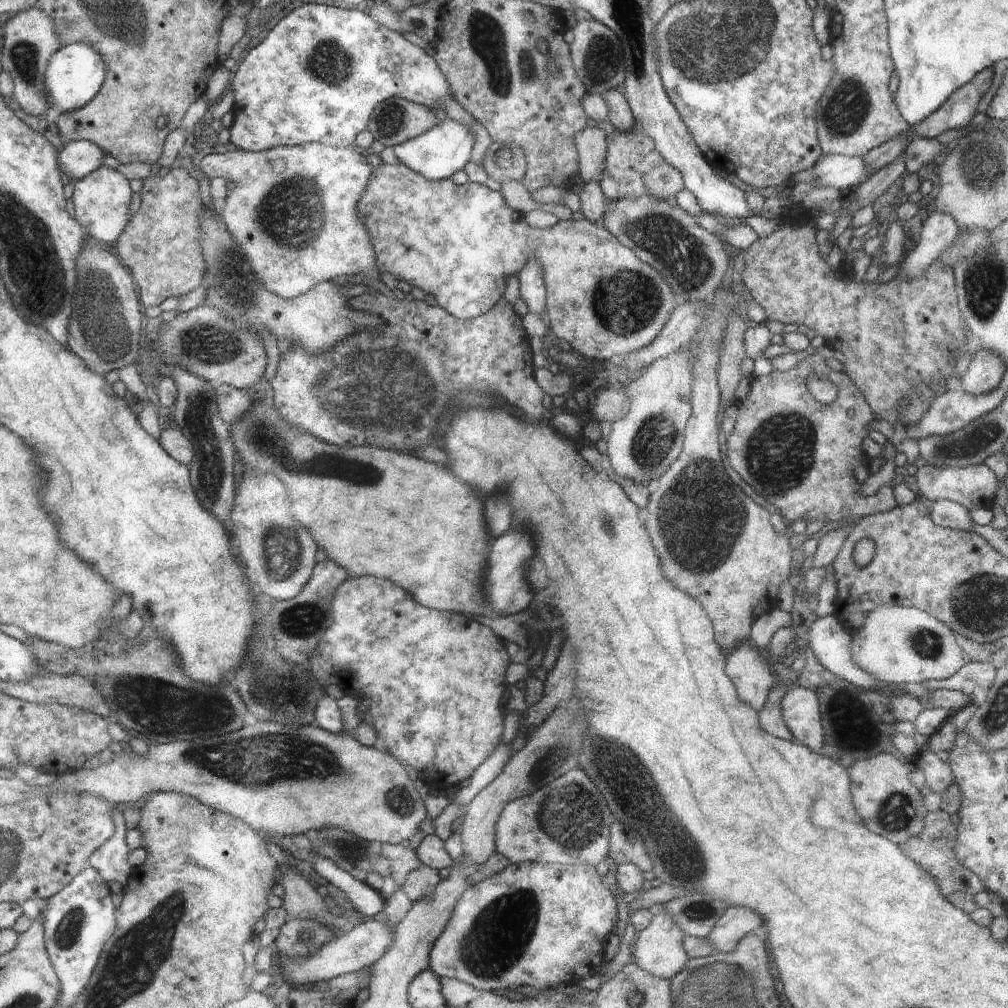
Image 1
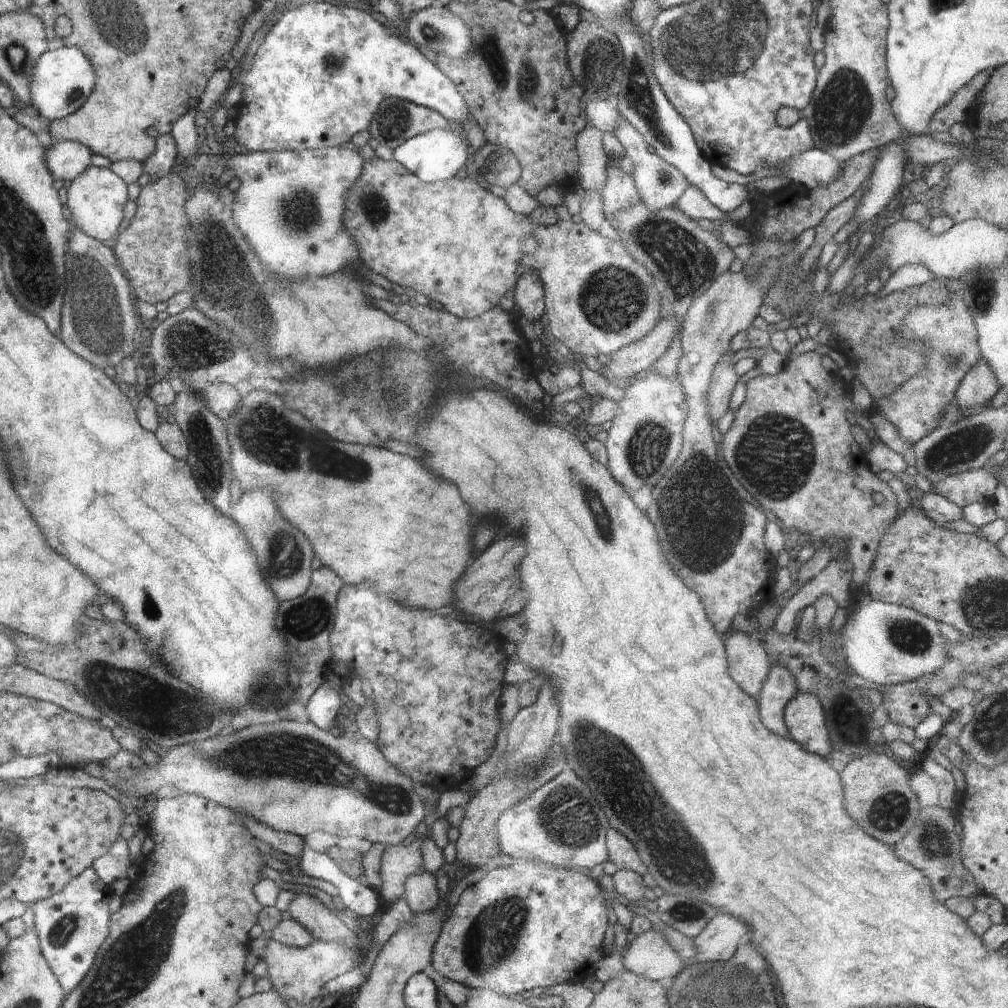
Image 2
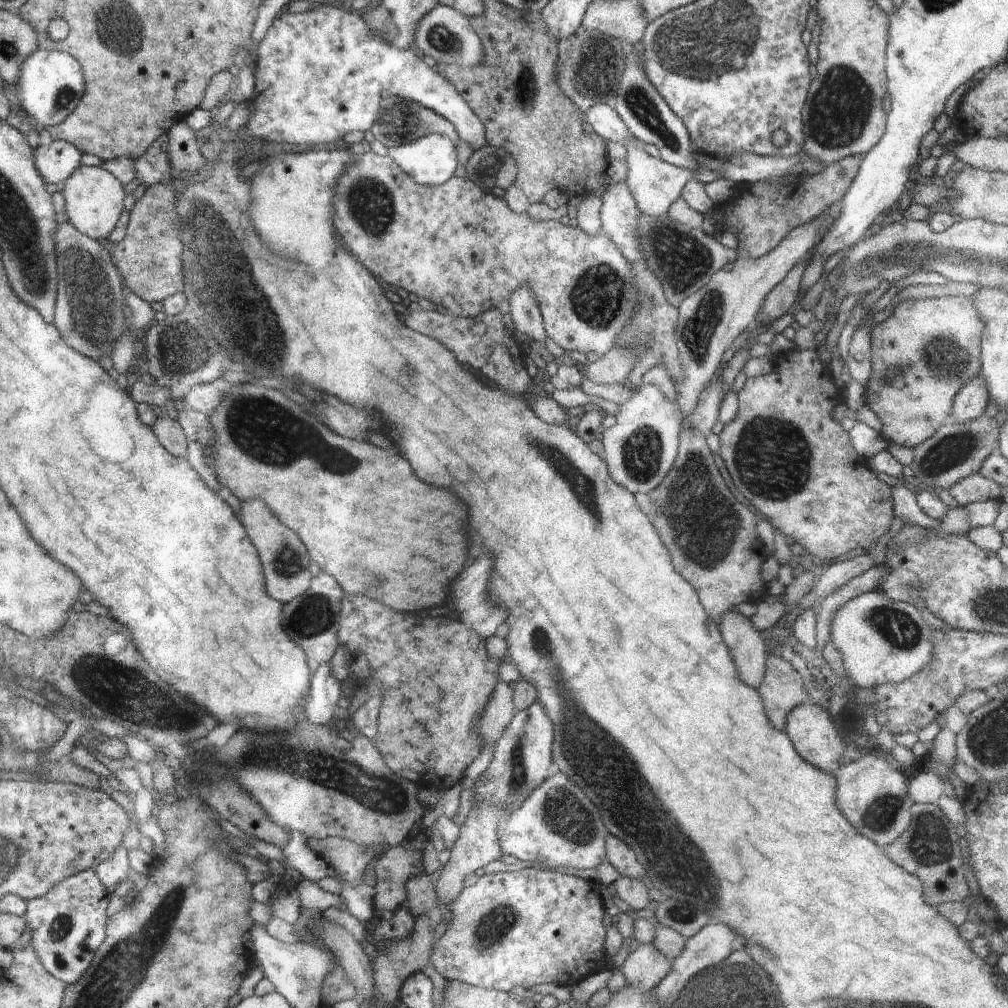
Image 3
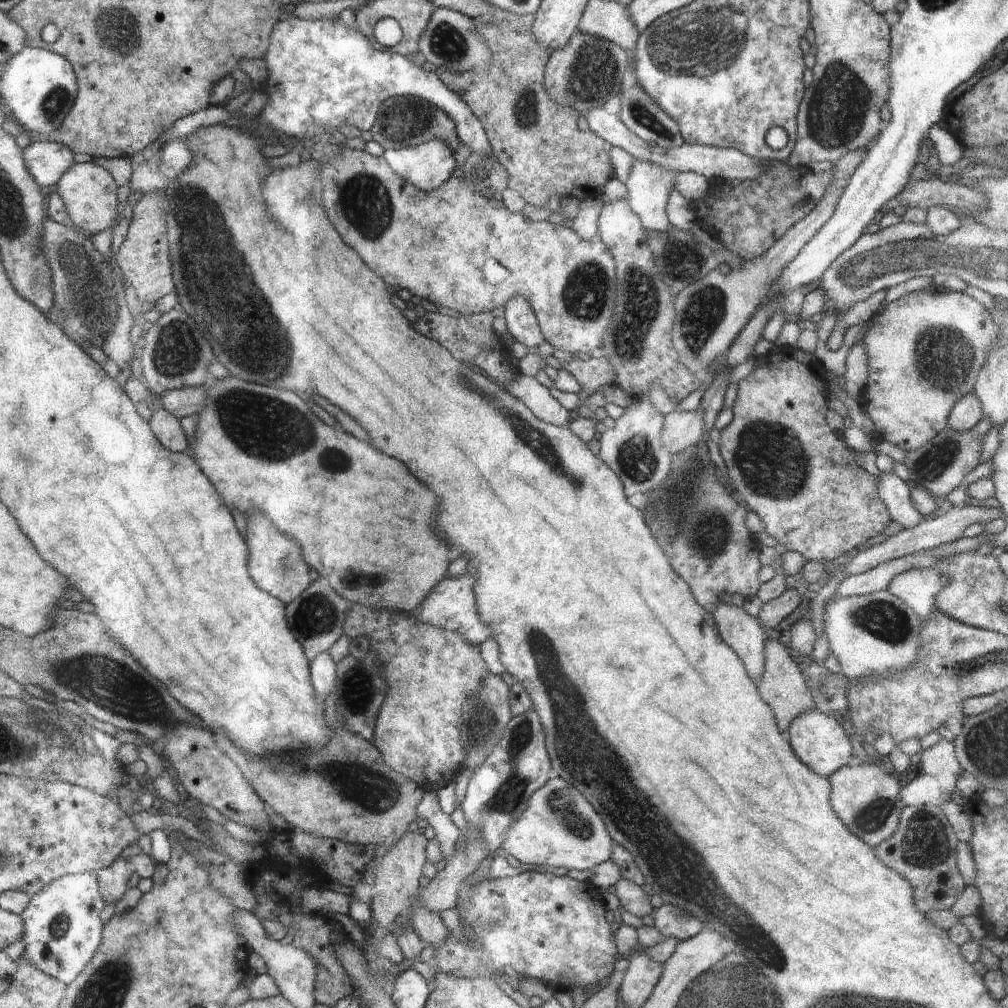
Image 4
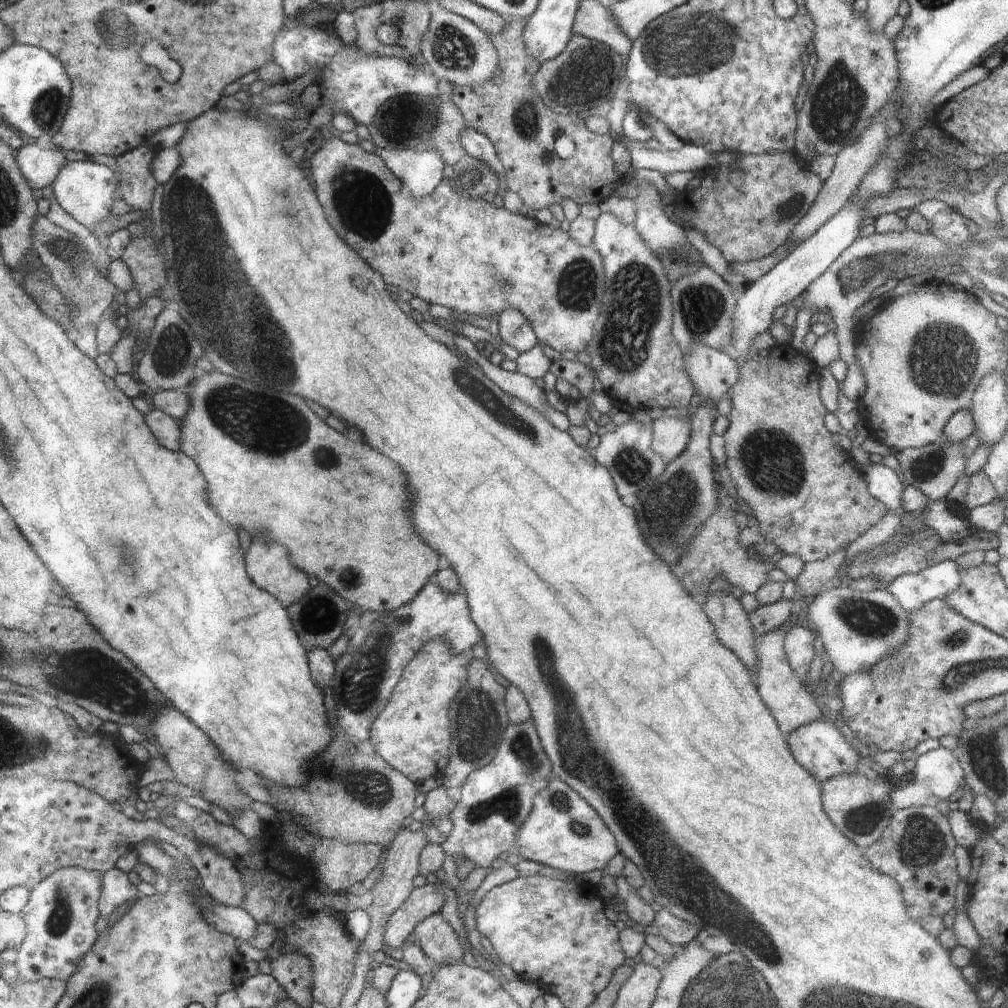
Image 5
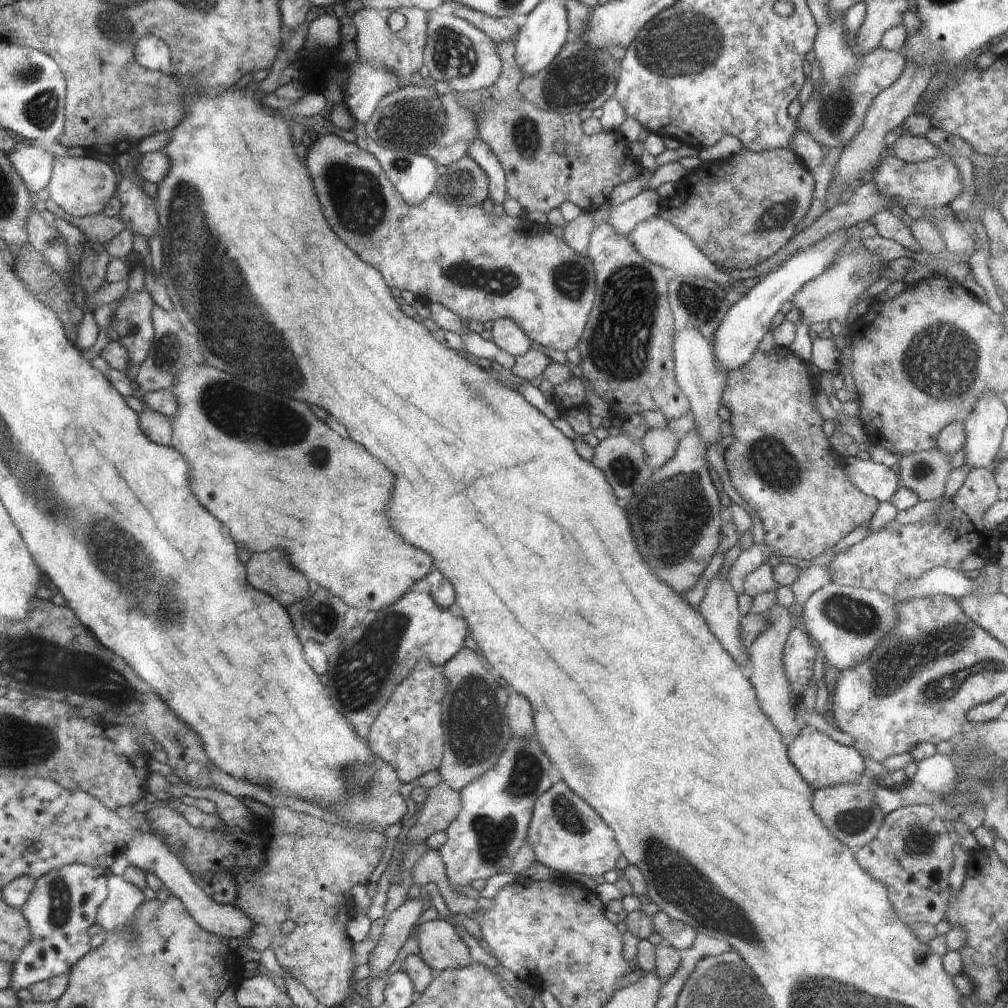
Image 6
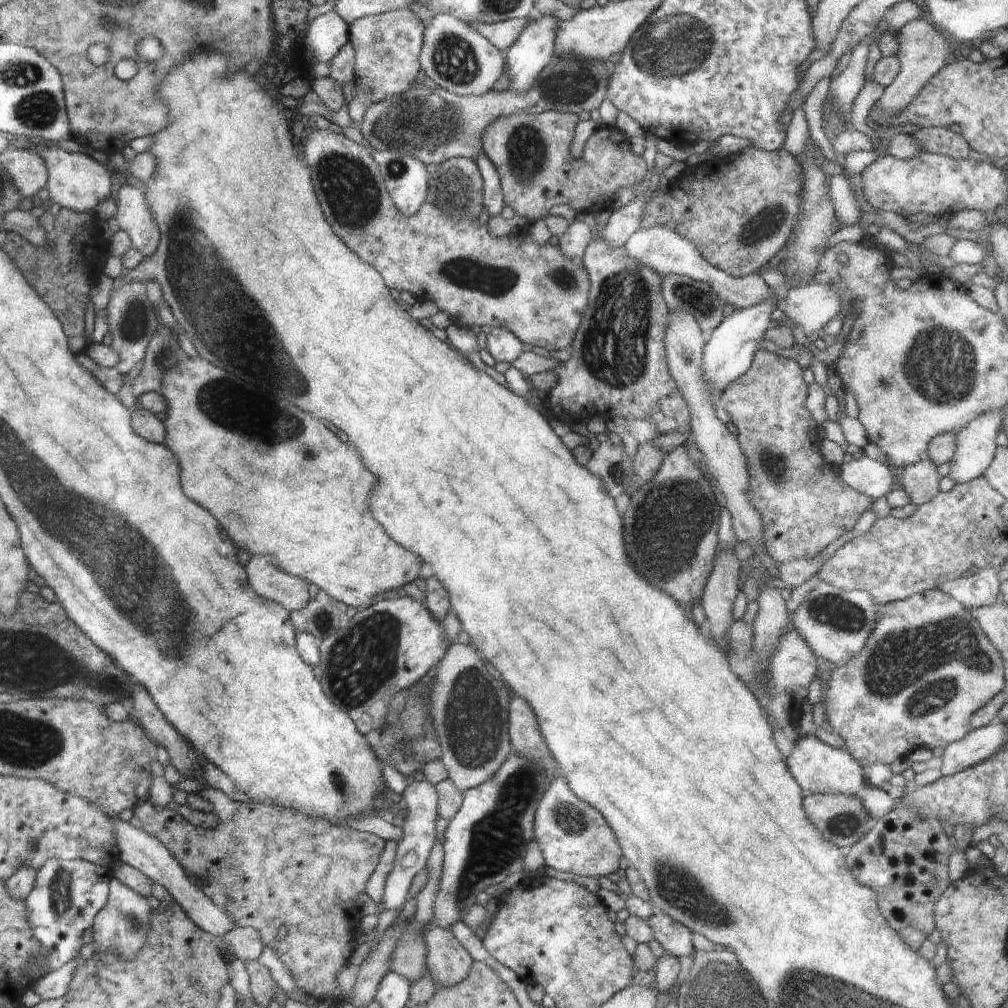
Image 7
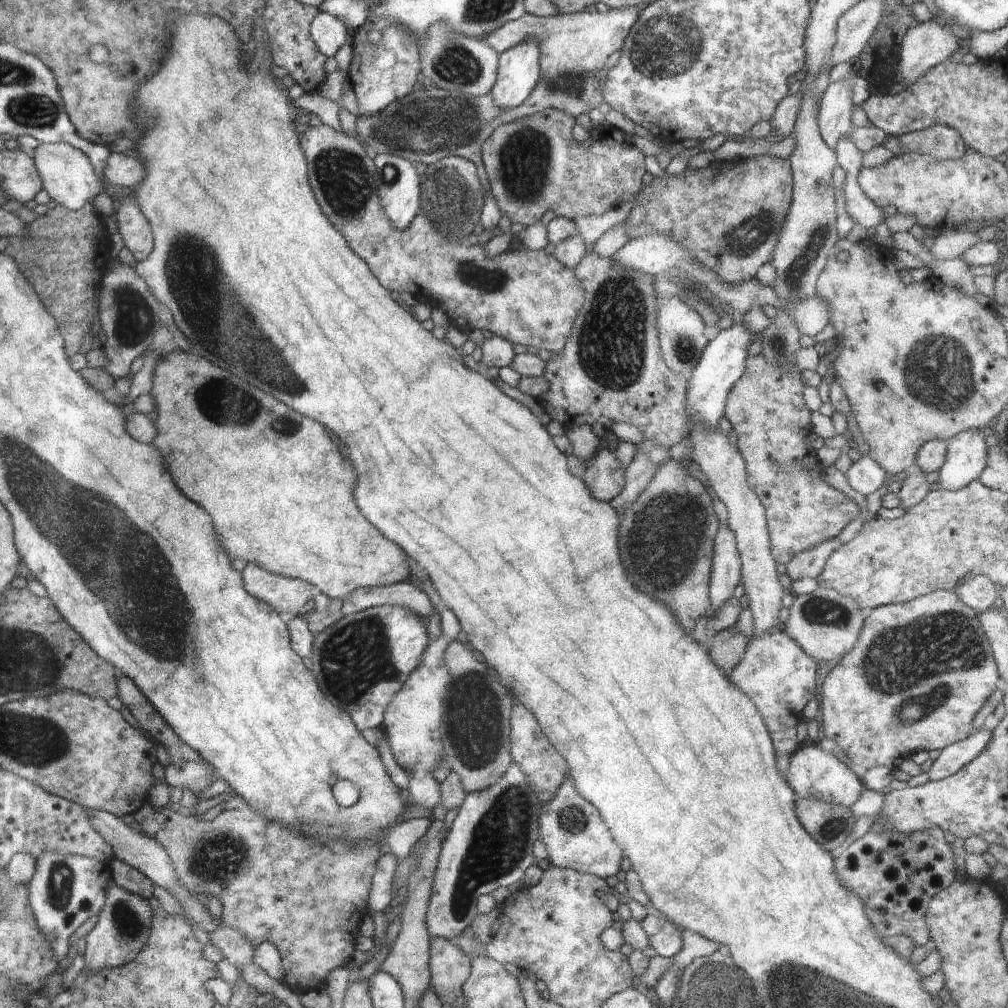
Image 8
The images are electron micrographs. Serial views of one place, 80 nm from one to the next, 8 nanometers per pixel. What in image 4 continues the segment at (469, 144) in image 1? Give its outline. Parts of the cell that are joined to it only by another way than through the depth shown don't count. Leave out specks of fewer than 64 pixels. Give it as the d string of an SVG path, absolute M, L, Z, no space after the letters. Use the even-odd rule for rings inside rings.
M438 139L413 147L384 149L381 156L405 180L418 184L418 188L426 188L426 192L440 188L457 166L452 150Z

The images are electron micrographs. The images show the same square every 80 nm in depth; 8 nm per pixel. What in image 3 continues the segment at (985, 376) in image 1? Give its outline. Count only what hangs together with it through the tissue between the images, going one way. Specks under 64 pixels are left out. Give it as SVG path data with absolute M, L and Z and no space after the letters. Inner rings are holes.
M981 373L971 378L957 393L951 406L951 414L958 423L968 423L984 415L989 404L986 385Z

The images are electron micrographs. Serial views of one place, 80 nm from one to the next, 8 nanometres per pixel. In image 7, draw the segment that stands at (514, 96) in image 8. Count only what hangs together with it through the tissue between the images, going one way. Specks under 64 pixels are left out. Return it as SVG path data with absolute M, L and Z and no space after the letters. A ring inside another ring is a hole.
M534 14L531 22L521 32L520 38L516 40L505 54L505 72L508 76L507 90L523 95L527 93L536 82L536 78L544 67L553 59L554 39L557 38L557 20L554 17Z

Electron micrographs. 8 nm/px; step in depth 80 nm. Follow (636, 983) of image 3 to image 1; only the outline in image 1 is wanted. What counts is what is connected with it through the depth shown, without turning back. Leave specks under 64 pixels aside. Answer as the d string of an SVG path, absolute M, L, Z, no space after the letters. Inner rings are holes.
M663 911L656 916L652 915L648 927L640 932L638 940L633 943L634 962L649 974L660 976L668 981L672 981L682 968L686 968L688 972L700 972L698 964L702 958L690 959L690 956L684 953L684 936L686 934L678 928L678 924L672 920L669 913Z

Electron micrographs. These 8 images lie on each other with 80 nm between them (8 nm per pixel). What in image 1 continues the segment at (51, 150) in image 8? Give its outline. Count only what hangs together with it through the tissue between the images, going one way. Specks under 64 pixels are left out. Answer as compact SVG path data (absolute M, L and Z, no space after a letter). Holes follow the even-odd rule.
M100 165L94 172L72 185L70 197L74 204L74 218L78 224L81 224L88 237L98 242L112 244L116 238L120 238L130 220L128 216L130 196L132 192L130 192L126 177L116 169Z

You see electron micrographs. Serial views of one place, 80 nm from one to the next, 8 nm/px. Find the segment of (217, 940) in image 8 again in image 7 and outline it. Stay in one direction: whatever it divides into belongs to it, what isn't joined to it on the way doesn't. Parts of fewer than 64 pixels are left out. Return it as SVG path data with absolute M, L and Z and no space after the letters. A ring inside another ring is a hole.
M236 926L222 938L230 948L228 953L238 960L242 960L244 964L258 961L264 950L259 931L256 928Z

